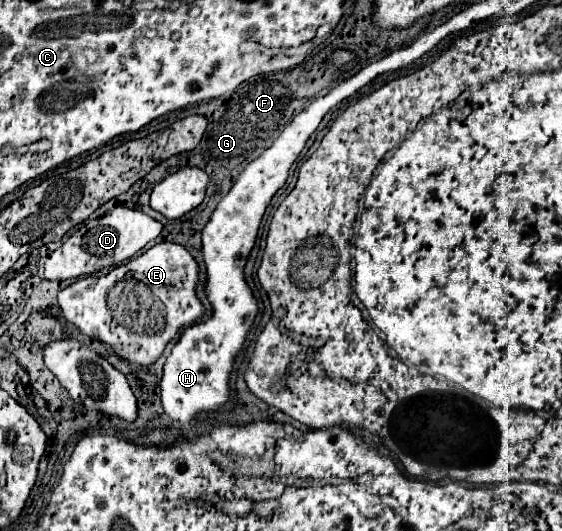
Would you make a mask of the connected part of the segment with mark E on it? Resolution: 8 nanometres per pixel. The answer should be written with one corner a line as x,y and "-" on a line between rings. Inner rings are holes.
159,242
107,276
79,278
57,298
65,320
85,336
107,344
109,352
129,364
151,368
179,330
203,320
205,306
197,296
197,282
197,260
181,244

